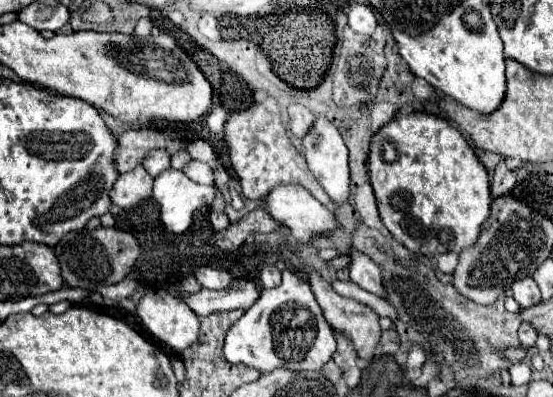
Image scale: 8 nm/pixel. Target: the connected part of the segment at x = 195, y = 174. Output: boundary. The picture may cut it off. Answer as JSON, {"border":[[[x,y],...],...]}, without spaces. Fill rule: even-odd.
{"border":[[[190,161],[190,165],[184,169],[184,173],[186,173],[194,183],[200,183],[200,185],[212,185],[212,183],[214,183],[214,173],[212,173],[212,169],[210,169],[206,163]]]}

